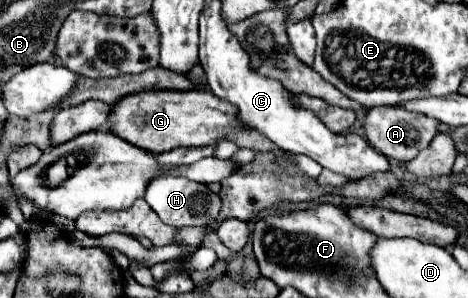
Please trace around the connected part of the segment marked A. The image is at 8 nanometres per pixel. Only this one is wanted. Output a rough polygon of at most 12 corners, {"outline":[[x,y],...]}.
{"outline":[[374,107],[364,137],[382,155],[410,161],[440,123],[398,107]]}

